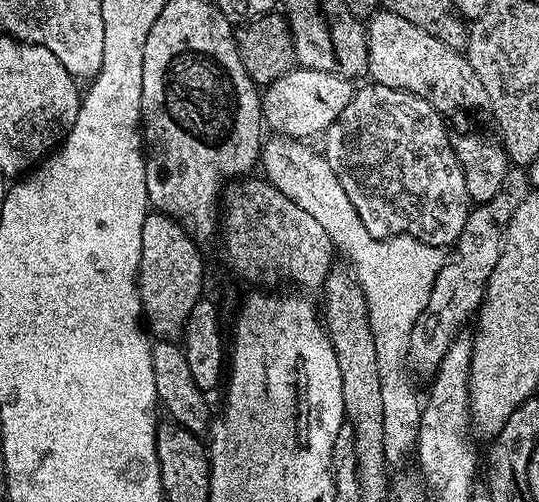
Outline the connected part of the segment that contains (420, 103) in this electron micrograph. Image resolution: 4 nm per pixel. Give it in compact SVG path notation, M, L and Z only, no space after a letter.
M378 84L366 85L361 87L360 90L358 87L352 93L345 112L341 112L338 120L328 128L325 135L327 143L321 146L330 167L333 168L333 172L336 173L337 179L341 182L341 188L345 188L345 192L349 192L349 200L353 200L353 208L357 208L357 214L361 216L361 222L365 224L365 228L369 228L369 232L374 238L388 239L397 234L408 234L414 238L420 238L422 242L427 242L430 246L438 246L440 248L454 247L455 242L465 228L465 220L473 209L473 203L469 192L465 188L465 172L455 155L452 135L450 133L447 135L447 126L443 123L446 122L444 115L432 108L425 100L421 100L404 90Z

